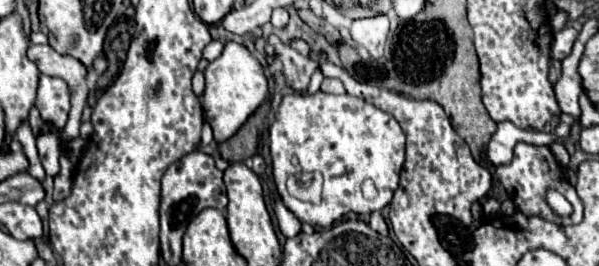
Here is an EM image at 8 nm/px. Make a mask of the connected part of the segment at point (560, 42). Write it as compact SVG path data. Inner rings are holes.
M565 26L561 32L553 34L553 46L551 48L553 50L571 50L571 46L573 46L577 36L579 36L579 32L575 28Z

